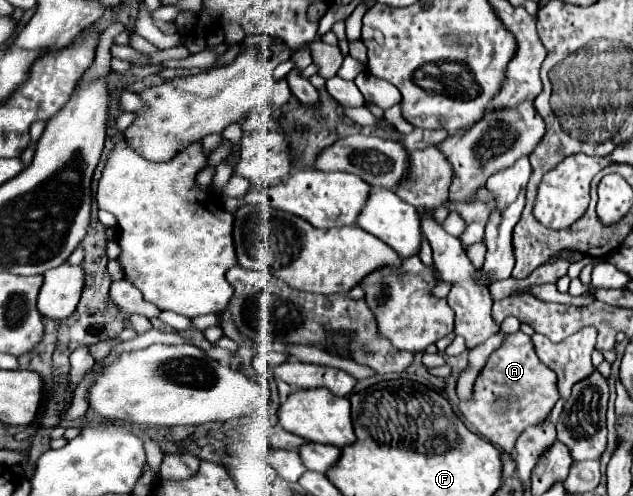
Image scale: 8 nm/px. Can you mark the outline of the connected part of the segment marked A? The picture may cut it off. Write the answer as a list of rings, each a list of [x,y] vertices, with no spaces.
[[[518,331],[514,335],[508,335],[506,343],[488,357],[488,363],[474,383],[472,401],[462,401],[460,411],[478,429],[480,435],[484,435],[496,447],[504,449],[502,475],[514,477],[516,461],[512,459],[512,451],[518,435],[532,425],[542,425],[552,413],[556,401],[556,373],[540,363],[534,353],[532,339]]]

